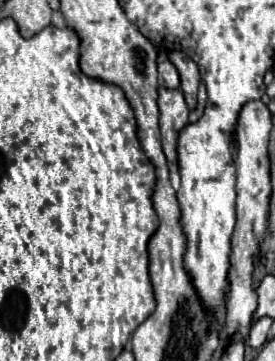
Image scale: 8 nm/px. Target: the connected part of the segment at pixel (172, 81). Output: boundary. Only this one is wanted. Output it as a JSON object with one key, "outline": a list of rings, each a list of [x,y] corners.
{"outline":[[[162,61],[158,63],[158,81],[162,87],[166,89],[178,89],[180,87],[180,77],[176,67],[170,61]]]}

